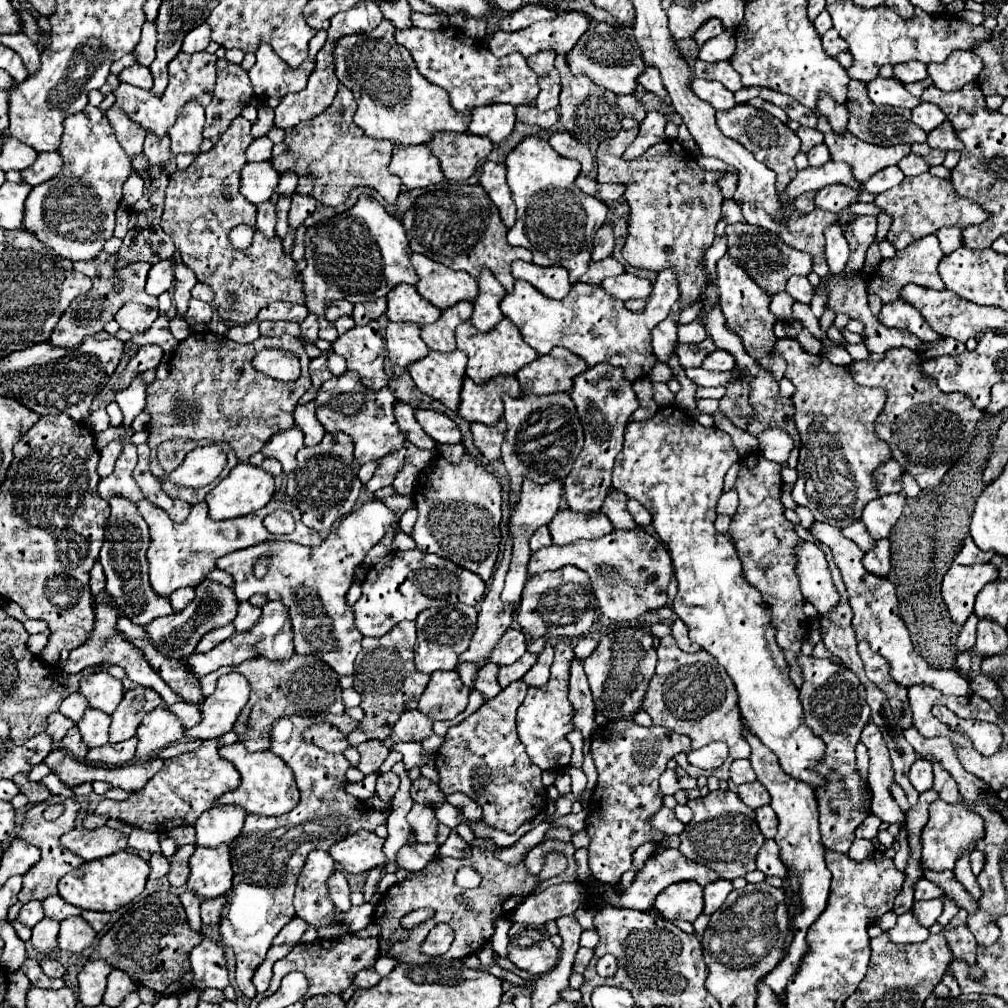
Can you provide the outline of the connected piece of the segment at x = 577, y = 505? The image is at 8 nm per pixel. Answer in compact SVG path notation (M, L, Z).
M594 365L588 367L582 377L574 377L574 389L570 397L576 405L578 417L584 427L584 447L574 461L572 471L564 479L564 495L566 503L574 511L600 511L608 489L610 489L610 473L618 451L622 449L624 429L638 409L638 399L632 389L632 383L622 377L622 369L610 365Z

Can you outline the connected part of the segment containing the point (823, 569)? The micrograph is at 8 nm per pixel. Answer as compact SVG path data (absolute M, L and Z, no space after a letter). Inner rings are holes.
M800 541L794 555L804 599L810 601L818 613L828 613L838 603L838 591L832 583L826 553L812 541Z

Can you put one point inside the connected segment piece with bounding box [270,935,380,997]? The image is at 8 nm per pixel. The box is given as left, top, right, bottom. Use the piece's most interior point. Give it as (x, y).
(329, 964)

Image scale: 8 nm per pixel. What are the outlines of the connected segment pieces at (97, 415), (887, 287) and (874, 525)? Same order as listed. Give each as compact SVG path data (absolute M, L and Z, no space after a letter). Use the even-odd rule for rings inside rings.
M98 409L98 411L92 411L90 421L86 421L86 423L92 429L92 433L100 433L110 425L110 417L108 417L106 409Z
M926 235L926 237L910 243L906 249L896 251L896 255L892 259L882 259L880 265L874 269L870 281L868 281L868 293L880 295L882 303L890 303L890 301L898 299L898 291L908 283L928 287L928 289L944 289L944 283L942 283L938 269L936 269L942 257L944 257L944 253L938 247L936 235Z
M900 493L876 497L874 501L870 501L866 505L860 519L874 539L884 539L884 537L888 537L890 529L894 527L894 523L902 515L904 505L906 505L906 497Z

